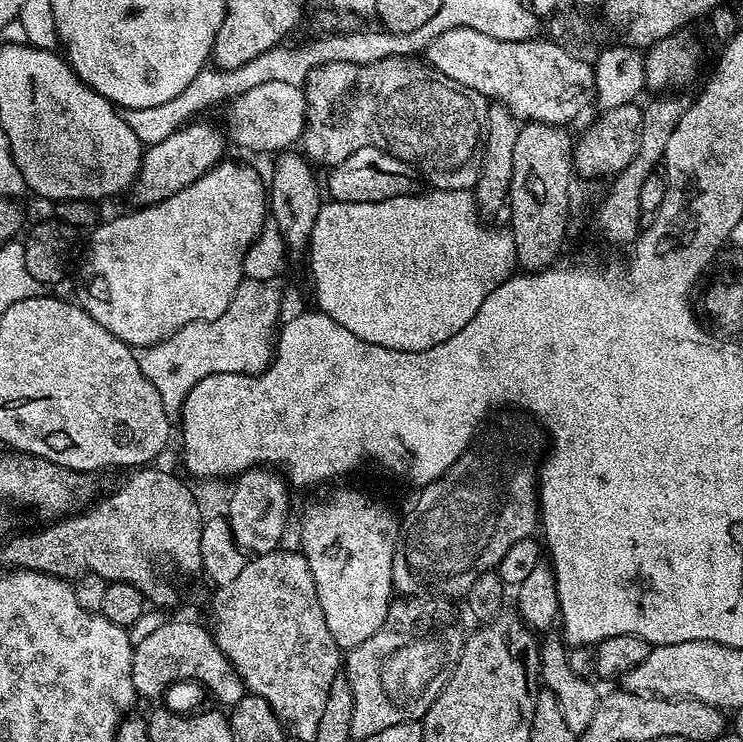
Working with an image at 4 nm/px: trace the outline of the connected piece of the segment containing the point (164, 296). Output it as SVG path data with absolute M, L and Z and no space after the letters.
M225 158L215 164L198 182L178 190L161 204L147 205L140 212L105 219L91 229L88 261L84 264L84 289L80 292L80 307L110 334L137 349L156 344L190 322L218 318L230 306L234 290L245 279L244 256L255 244L269 219L269 198L266 180L248 164Z

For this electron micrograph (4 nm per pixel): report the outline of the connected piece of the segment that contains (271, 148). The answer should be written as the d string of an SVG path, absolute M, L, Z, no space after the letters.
M266 82L263 86L254 86L254 90L246 90L238 98L227 105L228 128L227 135L240 148L249 148L252 152L272 152L279 154L293 147L292 143L299 141L304 135L304 124L308 121L308 103L304 97L303 87L290 82Z

